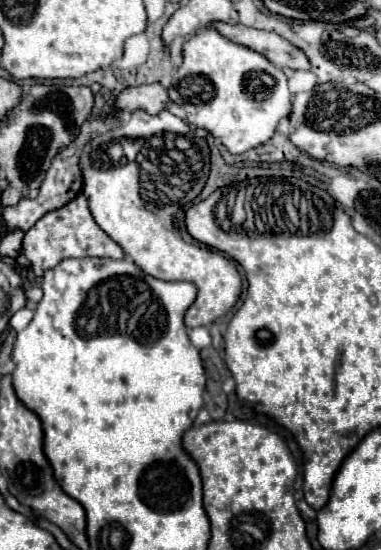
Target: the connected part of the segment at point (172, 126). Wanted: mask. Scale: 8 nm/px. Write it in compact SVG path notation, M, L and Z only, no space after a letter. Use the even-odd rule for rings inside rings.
M137 109L137 111L133 111L133 117L125 125L119 125L113 131L109 131L107 135L87 143L85 149L81 151L81 163L79 165L81 165L81 173L83 173L83 195L89 201L89 209L91 209L93 219L125 251L125 255L131 257L145 273L149 273L157 279L163 279L163 281L189 281L189 283L197 285L199 295L197 295L195 303L189 307L189 311L185 313L185 325L189 329L209 325L215 319L223 317L229 309L233 309L233 305L237 303L237 299L241 295L241 275L239 275L235 263L231 259L227 259L225 255L217 253L217 251L185 243L173 231L175 211L179 209L179 205L191 203L203 191L207 175L209 175L209 145L207 145L205 139L195 135L193 127L189 127L183 119L175 117L169 111L161 111L159 115L149 115L143 109ZM155 135L165 135L165 145L163 145L161 157L159 157L161 159L161 173L155 173L155 171L151 173L149 167L145 167L145 161L125 161L125 163L119 163L115 167L101 167L99 157L95 159L95 155L101 155L101 145L103 143L117 141L121 137L151 139Z

